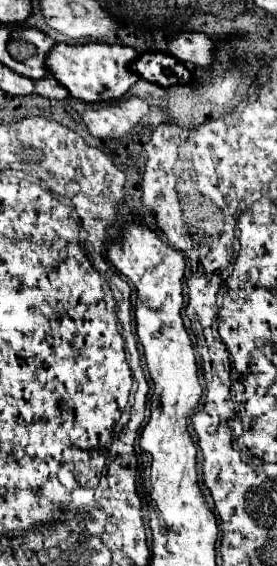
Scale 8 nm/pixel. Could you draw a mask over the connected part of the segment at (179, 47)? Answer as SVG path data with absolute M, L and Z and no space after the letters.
M179 32L169 40L169 54L183 64L209 68L215 58L215 42L201 32Z

